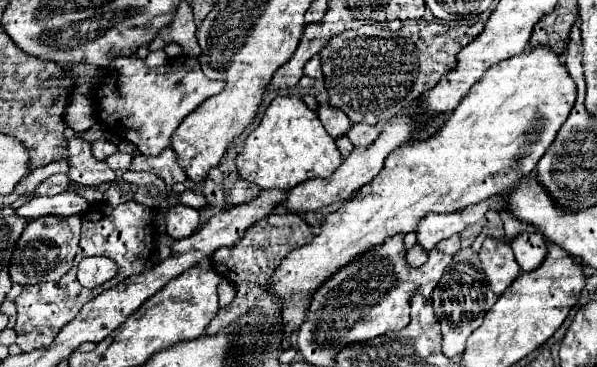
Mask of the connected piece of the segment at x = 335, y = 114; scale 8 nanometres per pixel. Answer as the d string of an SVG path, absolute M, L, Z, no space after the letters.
M320 103L320 107L318 107L318 117L320 117L324 129L328 131L328 135L330 135L332 139L338 139L338 137L346 135L348 129L352 127L352 123L350 123L348 117L344 115L344 111L340 111L340 109L336 109L336 107L328 105L328 103Z

